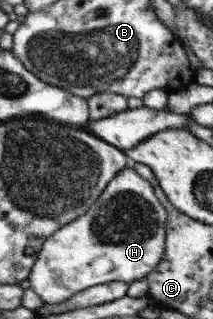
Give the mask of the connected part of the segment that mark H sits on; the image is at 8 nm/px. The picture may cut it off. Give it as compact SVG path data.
M123 168L109 180L95 205L91 205L91 209L85 215L61 227L41 244L26 279L29 282L29 289L39 296L42 303L61 303L87 287L109 281L119 281L128 285L137 280L144 280L164 255L166 219L167 212L155 197L151 184L137 175L133 168Z

